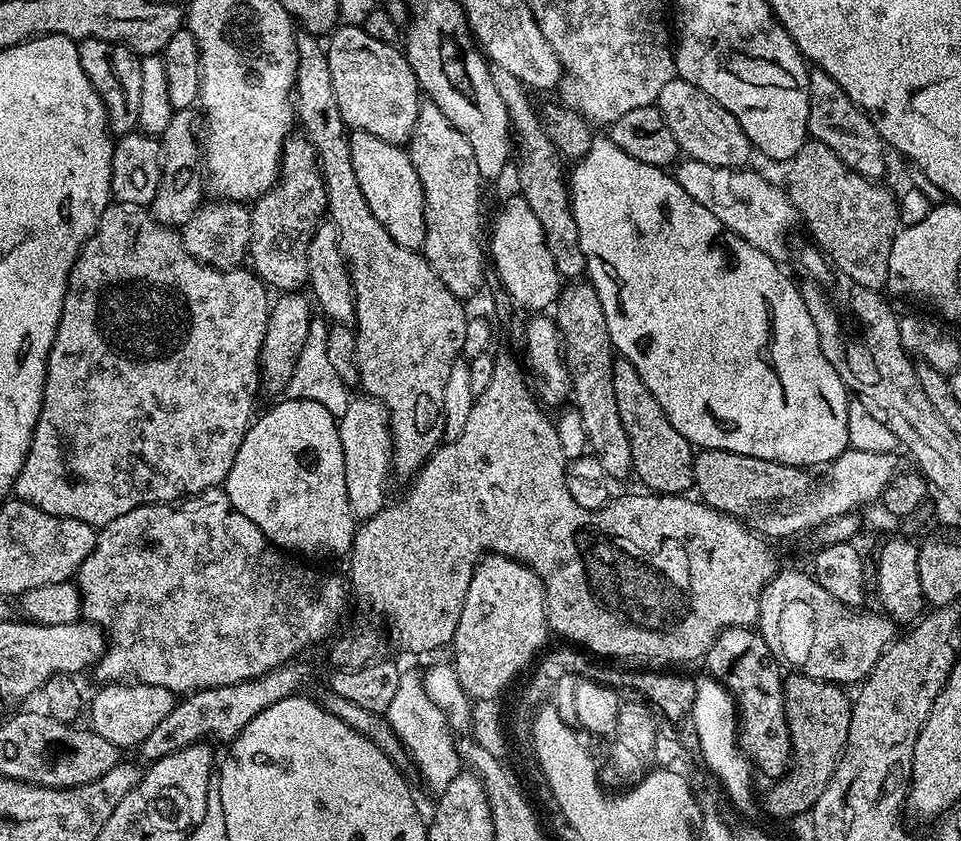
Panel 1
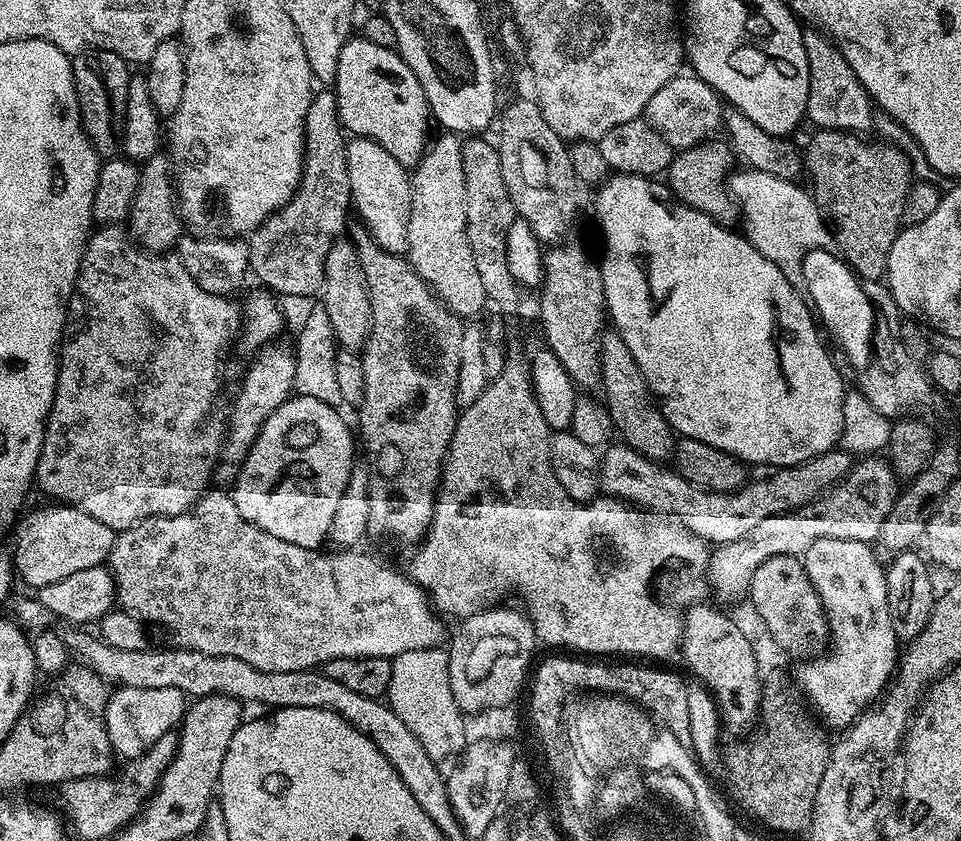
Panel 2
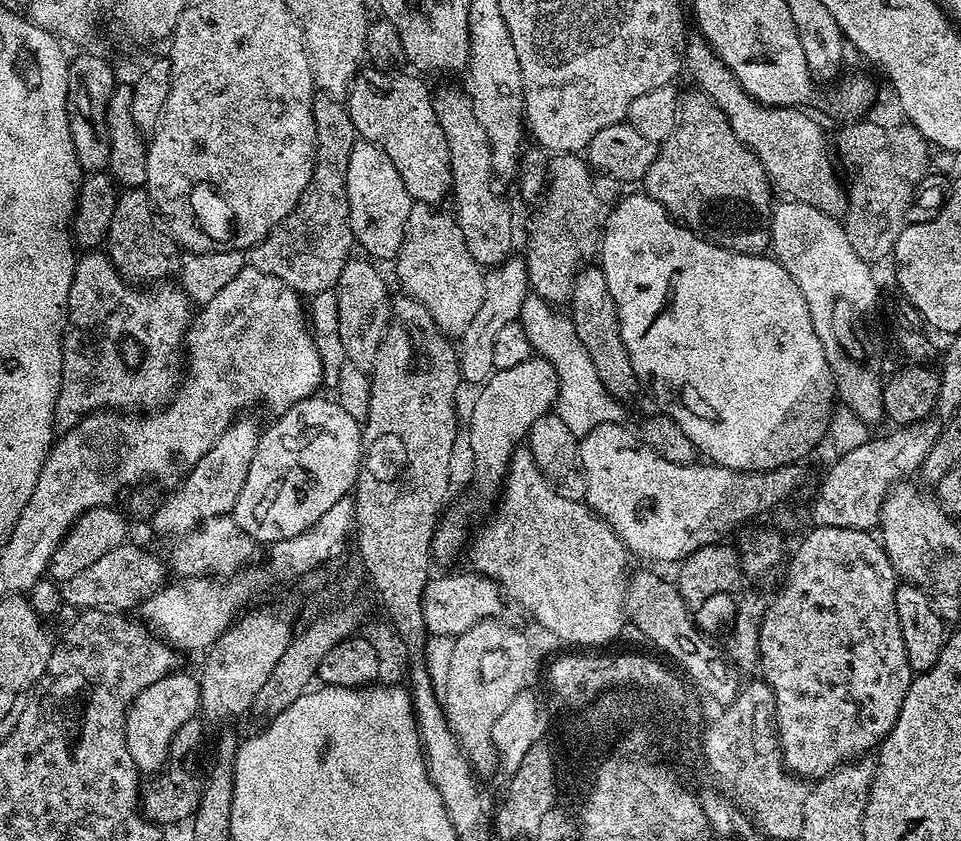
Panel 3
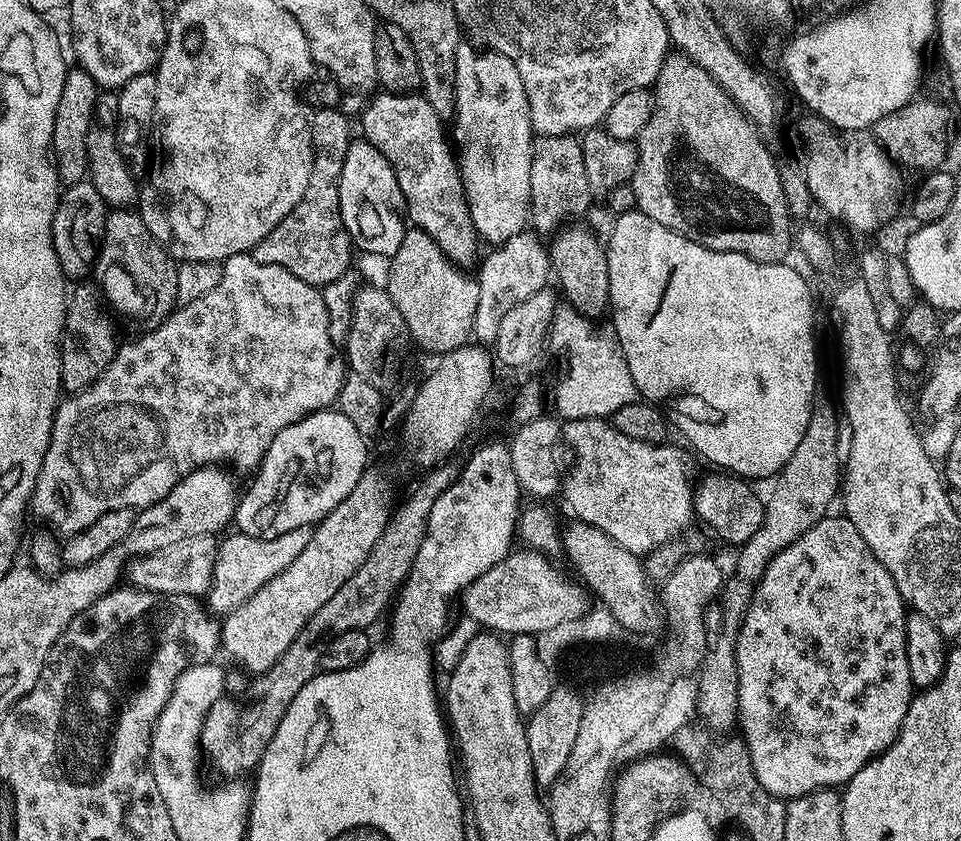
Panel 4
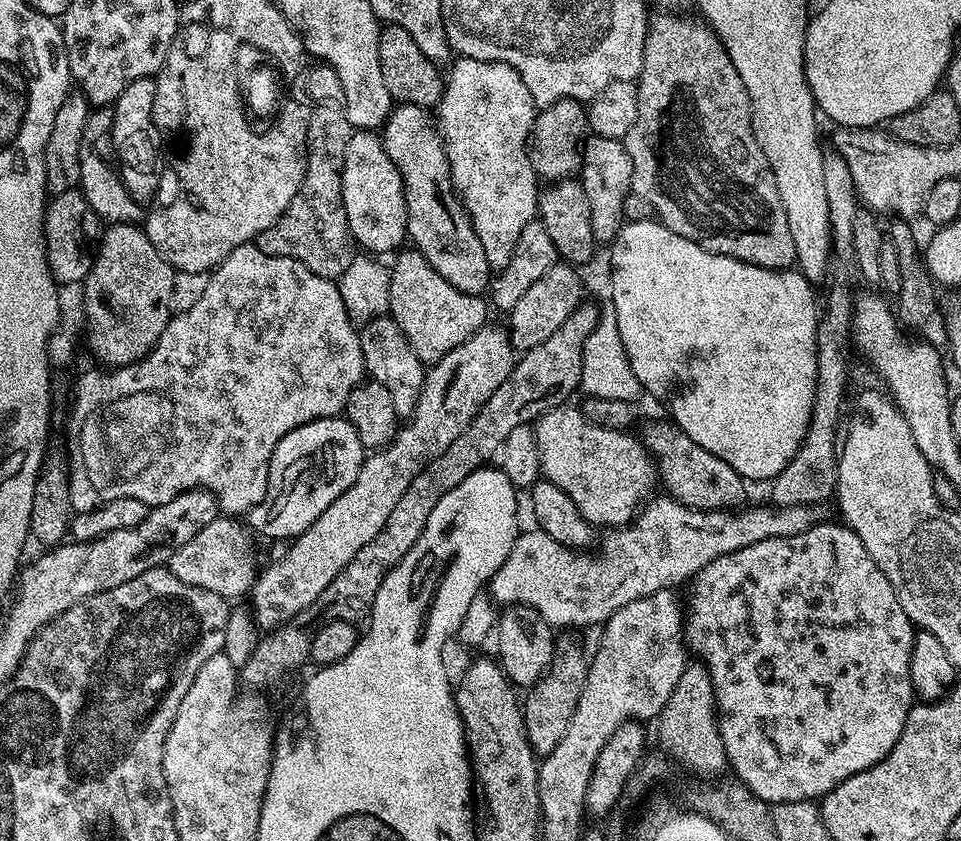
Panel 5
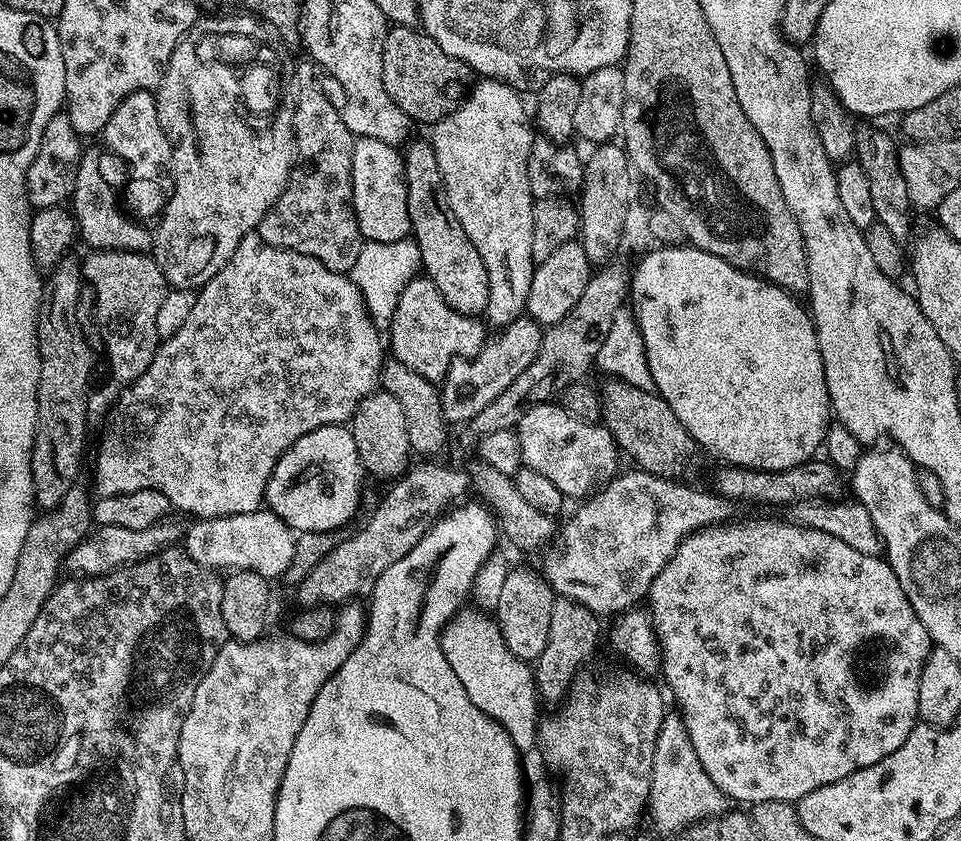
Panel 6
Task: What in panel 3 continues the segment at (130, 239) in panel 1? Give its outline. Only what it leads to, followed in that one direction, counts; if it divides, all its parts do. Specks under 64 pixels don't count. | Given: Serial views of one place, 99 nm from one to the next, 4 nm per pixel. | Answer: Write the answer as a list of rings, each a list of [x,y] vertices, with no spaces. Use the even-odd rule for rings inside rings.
[[[85,251],[77,259],[74,278],[70,282],[68,323],[64,326],[62,337],[62,382],[56,399],[55,427],[60,430],[72,428],[97,410],[140,408],[144,400],[153,400],[156,406],[167,404],[182,379],[184,336],[193,319],[194,305],[183,288],[172,282],[137,286],[121,276],[120,271],[112,265],[111,258],[103,251]],[[128,343],[144,352],[137,358],[136,364],[131,364],[124,357],[124,344]]]

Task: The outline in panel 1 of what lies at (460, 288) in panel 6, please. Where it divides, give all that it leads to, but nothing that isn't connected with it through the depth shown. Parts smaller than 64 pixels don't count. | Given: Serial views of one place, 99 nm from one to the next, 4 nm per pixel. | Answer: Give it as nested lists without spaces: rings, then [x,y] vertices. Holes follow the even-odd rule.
[[[345,23],[327,37],[326,51],[334,98],[338,98],[338,110],[345,125],[358,132],[374,134],[374,138],[382,138],[382,142],[407,145],[414,122],[418,122],[422,93],[403,51],[396,44],[370,38],[363,26]]]

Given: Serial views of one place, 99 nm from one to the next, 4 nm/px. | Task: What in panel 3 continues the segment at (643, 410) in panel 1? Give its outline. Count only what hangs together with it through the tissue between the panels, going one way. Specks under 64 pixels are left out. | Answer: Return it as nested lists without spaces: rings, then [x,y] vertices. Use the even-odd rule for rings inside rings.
[[[585,266],[576,275],[576,285],[570,301],[570,319],[584,349],[590,354],[594,368],[598,370],[598,378],[606,386],[613,398],[621,402],[628,399],[638,389],[638,381],[634,374],[634,366],[630,366],[630,354],[626,354],[626,342],[622,342],[622,330],[618,322],[618,306],[614,302],[614,294],[610,294],[610,286],[606,282],[606,274],[598,266]]]

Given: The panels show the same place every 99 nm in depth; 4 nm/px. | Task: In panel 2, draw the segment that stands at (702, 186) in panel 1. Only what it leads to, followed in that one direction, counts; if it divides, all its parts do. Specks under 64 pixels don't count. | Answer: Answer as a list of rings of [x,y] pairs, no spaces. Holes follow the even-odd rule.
[[[744,166],[741,169],[741,172],[733,171],[729,175],[726,187],[729,196],[738,202],[738,212],[742,217],[742,224],[744,220],[743,235],[747,236],[748,241],[756,247],[758,254],[762,254],[770,262],[774,262],[774,266],[778,266],[778,270],[782,270],[782,274],[791,284],[803,285],[801,264],[807,252],[825,247],[832,238],[829,225],[821,214],[816,200],[813,199],[811,193],[805,187],[804,189],[800,188],[799,183],[795,181],[783,180],[774,174],[766,174],[757,168]]]

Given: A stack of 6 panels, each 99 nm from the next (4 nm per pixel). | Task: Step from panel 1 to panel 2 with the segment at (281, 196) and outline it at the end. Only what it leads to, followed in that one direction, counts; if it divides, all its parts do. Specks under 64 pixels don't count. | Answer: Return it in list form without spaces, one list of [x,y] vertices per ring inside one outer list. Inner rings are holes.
[[[320,90],[313,95],[310,106],[306,110],[304,123],[304,169],[300,184],[286,206],[282,206],[270,218],[261,222],[256,231],[247,237],[248,266],[251,275],[261,280],[265,289],[284,296],[312,296],[324,286],[324,267],[326,254],[330,254],[330,246],[345,235],[344,223],[350,216],[352,191],[350,190],[350,174],[346,154],[348,140],[345,129],[340,122],[336,109],[336,93],[332,90]]]

